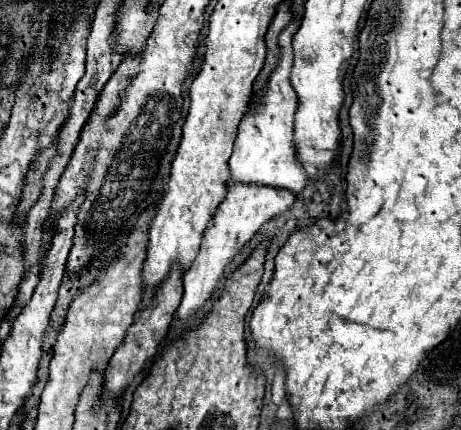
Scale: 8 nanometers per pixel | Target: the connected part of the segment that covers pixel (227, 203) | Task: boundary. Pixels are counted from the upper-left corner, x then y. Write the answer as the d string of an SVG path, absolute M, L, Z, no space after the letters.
M235 185L229 189L227 197L219 205L213 223L203 235L201 251L197 259L193 261L193 267L183 275L183 301L179 309L175 311L175 321L189 321L195 317L195 313L211 299L215 293L225 269L231 265L233 257L239 255L243 245L247 245L257 231L271 221L273 217L285 213L293 205L295 197L291 191L281 191L273 187L257 187L257 185Z

